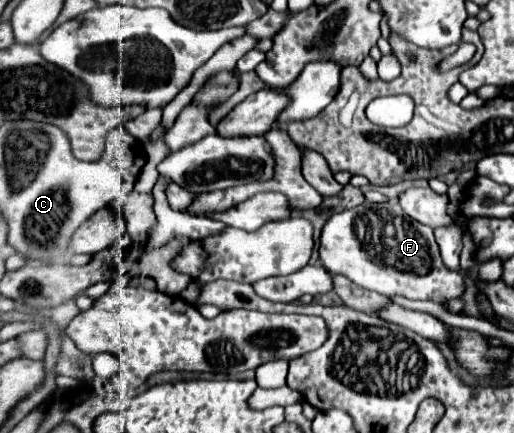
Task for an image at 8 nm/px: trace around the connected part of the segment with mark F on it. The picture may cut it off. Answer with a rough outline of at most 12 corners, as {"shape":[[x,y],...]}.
{"shape":[[398,202],[334,214],[332,274],[382,296],[464,292],[432,228]]}

